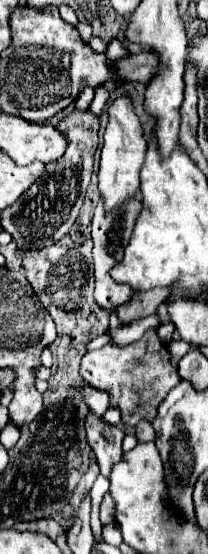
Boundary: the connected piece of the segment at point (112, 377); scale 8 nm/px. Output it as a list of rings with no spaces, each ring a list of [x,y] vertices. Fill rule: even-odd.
[[[147,330],[141,340],[121,348],[115,344],[107,344],[101,350],[87,352],[81,360],[83,380],[109,394],[111,408],[121,410],[121,420],[127,426],[137,426],[139,420],[153,422],[159,404],[169,394],[169,390],[181,382],[181,376],[171,366],[171,354],[159,354],[163,350],[163,342],[159,340],[155,330]],[[175,370],[175,372],[173,372]]]

